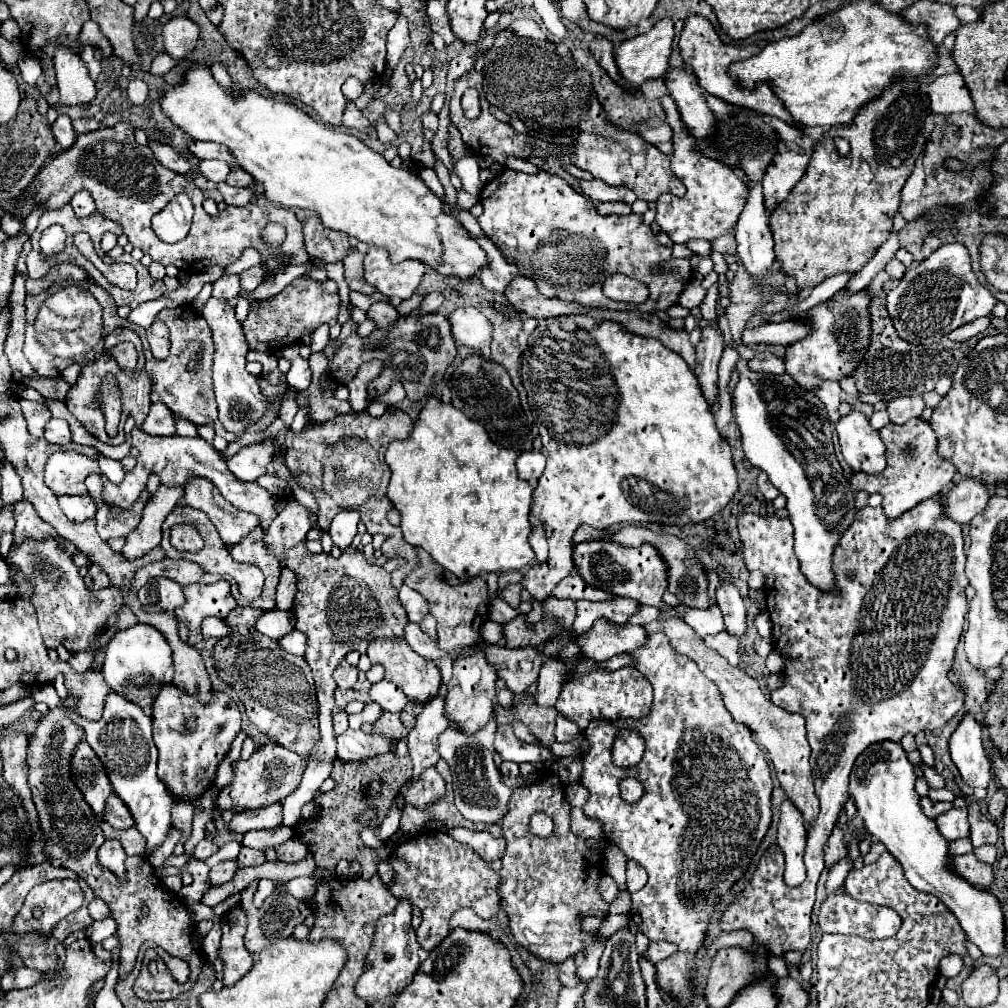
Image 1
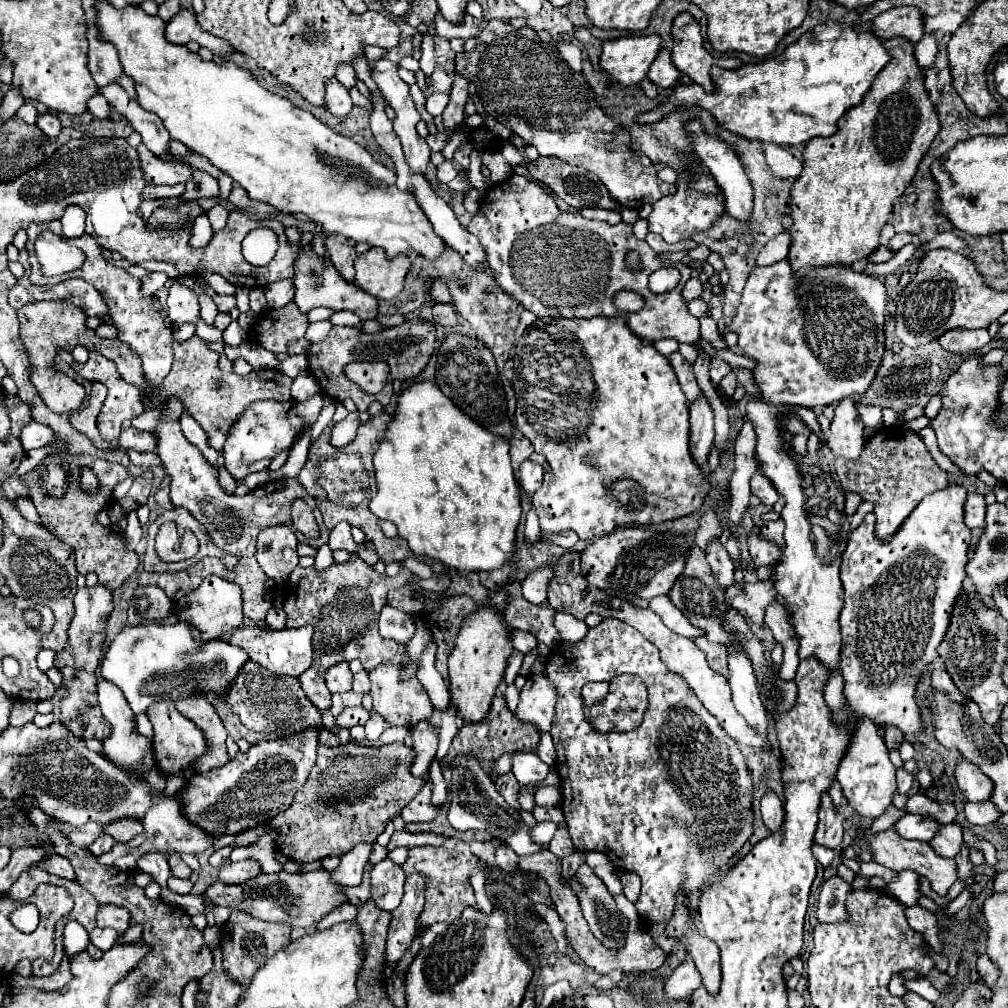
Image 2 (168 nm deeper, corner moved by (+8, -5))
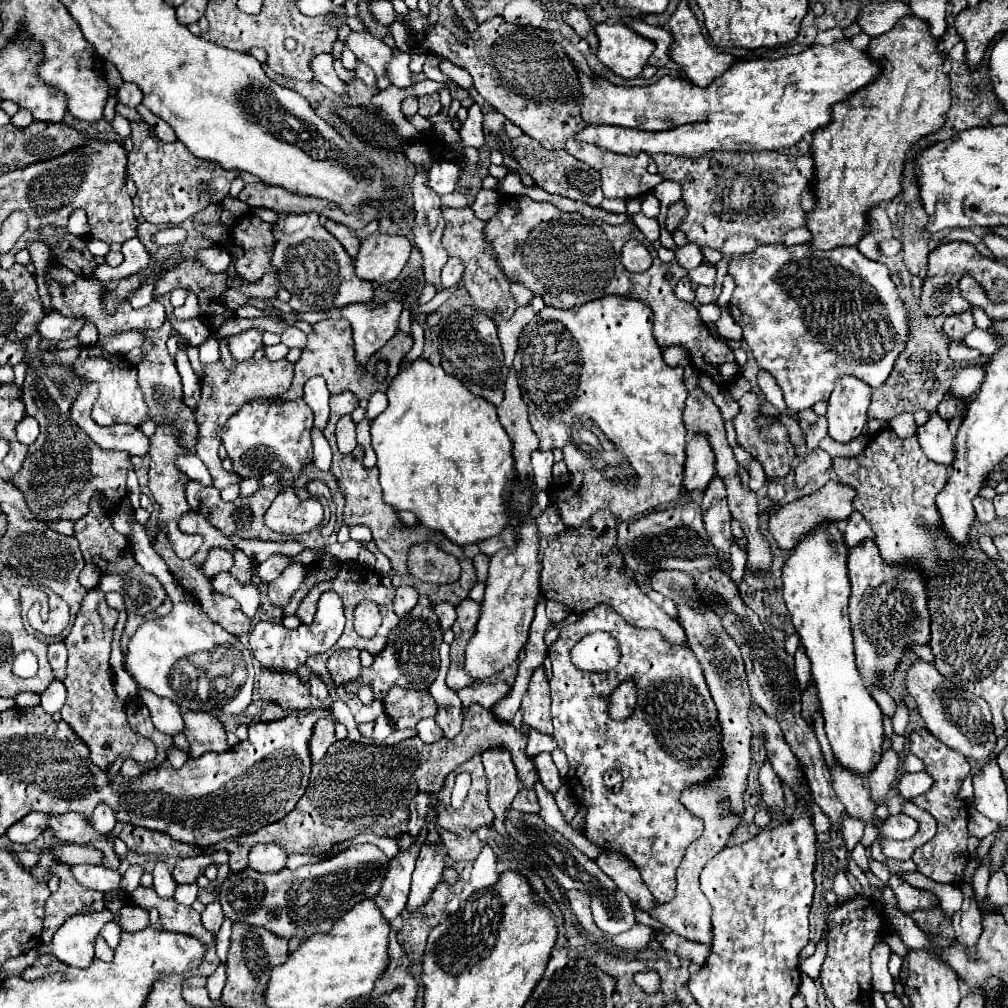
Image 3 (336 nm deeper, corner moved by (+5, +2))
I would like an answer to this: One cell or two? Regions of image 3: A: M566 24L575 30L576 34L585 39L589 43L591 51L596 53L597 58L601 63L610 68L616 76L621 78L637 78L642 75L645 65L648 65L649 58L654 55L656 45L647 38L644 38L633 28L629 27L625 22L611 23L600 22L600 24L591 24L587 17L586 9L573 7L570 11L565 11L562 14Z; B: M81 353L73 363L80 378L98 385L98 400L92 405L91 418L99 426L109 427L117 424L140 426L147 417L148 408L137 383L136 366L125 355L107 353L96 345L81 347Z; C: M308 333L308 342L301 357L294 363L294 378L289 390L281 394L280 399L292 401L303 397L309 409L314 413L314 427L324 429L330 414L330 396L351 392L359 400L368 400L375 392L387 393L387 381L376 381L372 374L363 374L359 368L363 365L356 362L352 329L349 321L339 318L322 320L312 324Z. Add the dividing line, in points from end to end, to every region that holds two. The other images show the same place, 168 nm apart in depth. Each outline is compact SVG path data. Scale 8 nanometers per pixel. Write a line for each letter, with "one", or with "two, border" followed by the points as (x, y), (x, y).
A: two, border (594, 24), (594, 32), (598, 38), (596, 52)
B: one
C: two, border (331, 394), (324, 380), (319, 375), (315, 375), (303, 385), (303, 396)

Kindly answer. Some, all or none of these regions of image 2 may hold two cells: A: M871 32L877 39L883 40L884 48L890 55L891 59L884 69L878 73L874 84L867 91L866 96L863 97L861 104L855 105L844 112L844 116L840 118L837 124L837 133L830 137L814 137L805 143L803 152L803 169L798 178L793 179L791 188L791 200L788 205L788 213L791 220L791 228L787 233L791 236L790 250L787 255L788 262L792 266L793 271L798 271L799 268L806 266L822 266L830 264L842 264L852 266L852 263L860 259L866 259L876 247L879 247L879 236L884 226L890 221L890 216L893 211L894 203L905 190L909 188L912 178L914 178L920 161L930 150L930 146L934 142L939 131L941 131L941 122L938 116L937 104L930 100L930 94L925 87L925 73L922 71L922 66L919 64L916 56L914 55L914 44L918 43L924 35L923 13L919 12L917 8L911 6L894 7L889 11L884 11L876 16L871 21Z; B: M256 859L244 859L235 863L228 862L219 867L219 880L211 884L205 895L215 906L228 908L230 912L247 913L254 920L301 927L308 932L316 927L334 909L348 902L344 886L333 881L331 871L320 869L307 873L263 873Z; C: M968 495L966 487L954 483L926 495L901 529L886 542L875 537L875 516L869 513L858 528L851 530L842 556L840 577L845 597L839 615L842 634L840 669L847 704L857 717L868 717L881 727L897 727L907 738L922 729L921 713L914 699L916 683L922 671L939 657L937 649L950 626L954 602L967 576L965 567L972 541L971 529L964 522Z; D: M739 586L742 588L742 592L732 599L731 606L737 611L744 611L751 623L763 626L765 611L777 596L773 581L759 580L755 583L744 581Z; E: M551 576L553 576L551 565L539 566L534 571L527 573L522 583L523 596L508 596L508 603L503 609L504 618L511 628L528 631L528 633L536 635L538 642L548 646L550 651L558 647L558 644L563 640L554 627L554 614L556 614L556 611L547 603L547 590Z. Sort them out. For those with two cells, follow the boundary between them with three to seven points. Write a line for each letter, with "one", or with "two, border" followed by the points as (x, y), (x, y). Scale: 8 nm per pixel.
A: two, border (883, 40), (890, 36), (901, 35), (913, 44)
B: two, border (262, 872), (238, 884), (228, 884), (218, 880)
C: one
D: one
E: two, border (523, 595), (529, 602), (534, 604), (546, 602)

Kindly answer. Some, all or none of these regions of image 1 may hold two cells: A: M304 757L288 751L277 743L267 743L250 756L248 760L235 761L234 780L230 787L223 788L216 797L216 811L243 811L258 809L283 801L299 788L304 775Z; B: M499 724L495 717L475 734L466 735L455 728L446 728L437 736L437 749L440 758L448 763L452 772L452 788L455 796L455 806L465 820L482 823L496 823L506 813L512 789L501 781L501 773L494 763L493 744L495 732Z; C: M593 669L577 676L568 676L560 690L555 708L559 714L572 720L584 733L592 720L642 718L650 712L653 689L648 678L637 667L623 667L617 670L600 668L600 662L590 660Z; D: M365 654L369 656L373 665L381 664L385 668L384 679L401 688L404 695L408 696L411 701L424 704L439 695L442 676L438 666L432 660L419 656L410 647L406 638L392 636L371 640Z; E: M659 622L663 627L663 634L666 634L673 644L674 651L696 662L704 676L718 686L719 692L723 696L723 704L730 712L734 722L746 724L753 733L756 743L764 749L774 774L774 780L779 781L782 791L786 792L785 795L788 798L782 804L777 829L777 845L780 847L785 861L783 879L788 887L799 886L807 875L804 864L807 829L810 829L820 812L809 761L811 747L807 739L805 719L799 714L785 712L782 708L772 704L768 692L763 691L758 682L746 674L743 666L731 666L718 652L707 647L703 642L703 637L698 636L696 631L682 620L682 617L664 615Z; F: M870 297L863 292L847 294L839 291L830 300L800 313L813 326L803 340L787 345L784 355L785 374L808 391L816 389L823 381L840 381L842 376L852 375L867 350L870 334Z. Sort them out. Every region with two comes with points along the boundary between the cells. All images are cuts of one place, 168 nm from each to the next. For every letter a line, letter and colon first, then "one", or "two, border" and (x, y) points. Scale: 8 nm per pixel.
A: one
B: one
C: one
D: one
E: two, border (787, 800), (801, 813), (803, 824), (807, 828)
F: one

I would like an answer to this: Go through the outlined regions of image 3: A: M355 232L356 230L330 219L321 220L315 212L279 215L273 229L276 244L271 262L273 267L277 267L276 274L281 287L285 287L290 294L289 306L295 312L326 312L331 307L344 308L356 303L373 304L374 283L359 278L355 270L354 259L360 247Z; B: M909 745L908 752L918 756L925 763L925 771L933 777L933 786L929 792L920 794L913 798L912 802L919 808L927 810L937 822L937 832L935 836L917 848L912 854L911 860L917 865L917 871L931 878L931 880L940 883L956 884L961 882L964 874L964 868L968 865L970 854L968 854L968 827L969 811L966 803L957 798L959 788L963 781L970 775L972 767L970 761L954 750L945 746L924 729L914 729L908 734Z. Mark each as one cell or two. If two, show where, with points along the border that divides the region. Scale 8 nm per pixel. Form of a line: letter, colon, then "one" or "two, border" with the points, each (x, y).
A: two, border (323, 220), (323, 226), (353, 259)
B: one

